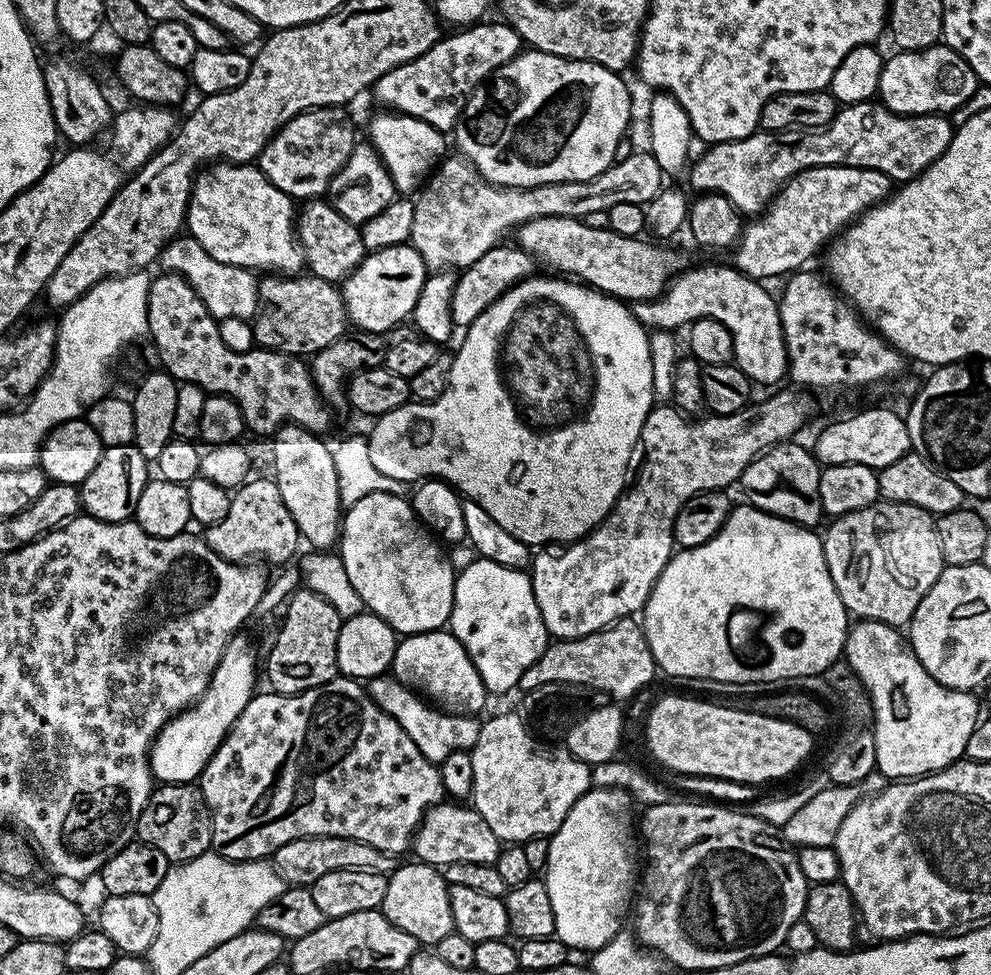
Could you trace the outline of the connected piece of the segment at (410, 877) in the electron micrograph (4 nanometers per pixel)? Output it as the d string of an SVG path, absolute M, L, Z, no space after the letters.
M419 862L411 863L401 863L396 871L388 876L386 898L382 898L379 911L383 912L387 920L394 922L394 926L398 926L398 930L406 930L406 934L410 934L410 938L414 938L417 945L434 946L438 942L442 942L442 938L446 938L446 934L450 934L454 930L454 914L450 912L449 885L444 881L443 871L439 867Z

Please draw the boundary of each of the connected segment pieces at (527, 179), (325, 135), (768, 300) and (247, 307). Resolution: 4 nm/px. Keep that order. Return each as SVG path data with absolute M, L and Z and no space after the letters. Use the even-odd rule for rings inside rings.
M521 50L516 53L516 57L510 62L506 62L500 68L492 71L490 79L487 81L488 101L484 108L469 106L460 114L459 121L454 129L456 144L459 155L468 160L478 170L478 174L484 180L489 180L492 184L497 184L499 188L533 188L543 184L553 184L554 182L570 182L571 180L592 180L598 174L602 174L614 162L614 149L618 147L618 142L625 139L628 128L628 119L632 116L632 96L628 93L628 88L624 85L625 77L619 72L612 72L606 66L598 66L594 62L585 60L567 60L554 54L537 52L535 50Z
M343 107L335 108L309 108L306 112L299 112L290 122L286 122L274 135L268 139L268 145L262 149L258 157L258 167L264 173L264 177L278 190L282 190L287 196L296 202L307 202L323 197L328 191L330 182L342 166L350 158L353 148L358 143L356 132L352 129L352 120L347 116Z
M704 264L701 268L691 268L675 277L655 300L642 300L635 305L634 311L641 324L649 330L677 330L707 316L726 326L732 336L734 363L751 378L753 385L776 384L785 379L788 351L777 297L771 296L761 281L744 276L735 266L723 268L720 264Z
M181 234L171 240L160 252L158 264L159 267L162 266L164 272L173 272L186 282L190 282L194 294L202 298L206 310L210 310L210 314L216 321L226 318L242 318L251 321L255 317L258 306L257 273L250 268L230 266L226 262L218 262L218 258L210 258L210 254L206 254L206 250L198 246L193 236Z

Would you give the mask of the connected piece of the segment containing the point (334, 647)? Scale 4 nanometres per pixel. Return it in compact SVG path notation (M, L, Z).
M301 586L288 597L288 613L276 632L276 641L268 652L268 680L271 691L293 696L306 690L314 690L330 682L338 674L336 655L338 654L338 634L342 617L334 610L327 595L319 596L307 586Z

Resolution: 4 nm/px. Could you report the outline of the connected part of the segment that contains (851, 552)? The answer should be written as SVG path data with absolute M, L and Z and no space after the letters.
M886 500L835 517L829 524L832 525L822 532L824 557L845 610L853 617L882 622L897 630L911 624L914 610L918 610L918 602L922 602L930 586L934 586L946 567L942 558L942 542L938 542L936 516L918 506Z

